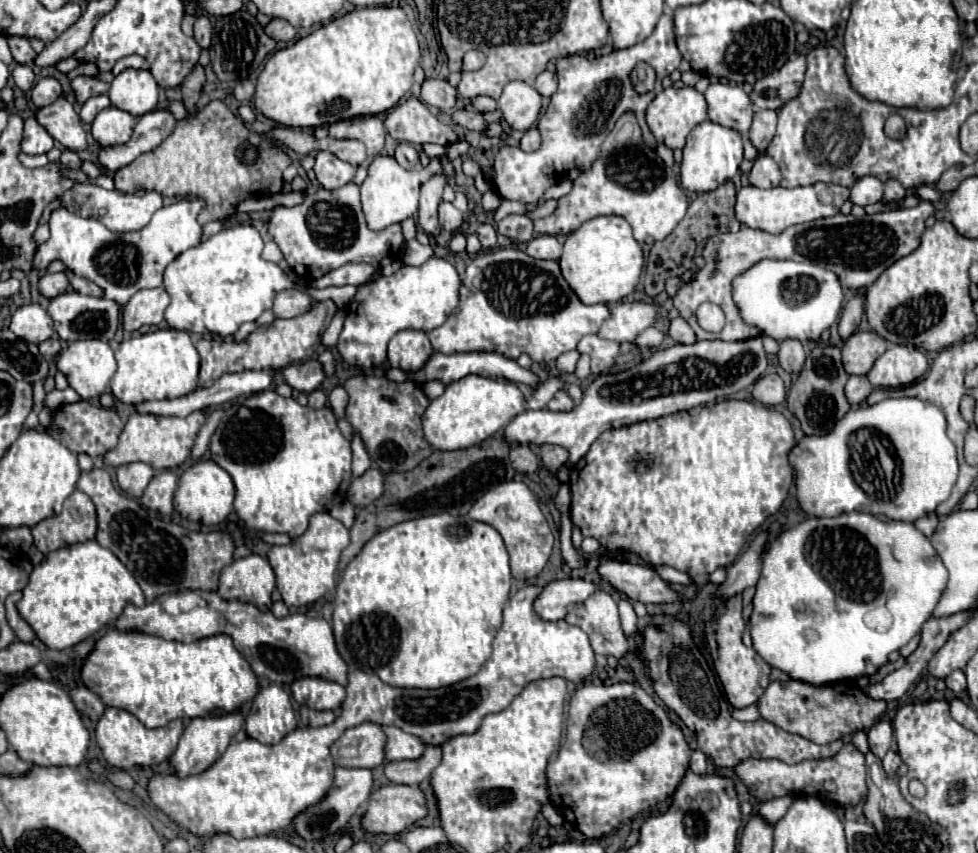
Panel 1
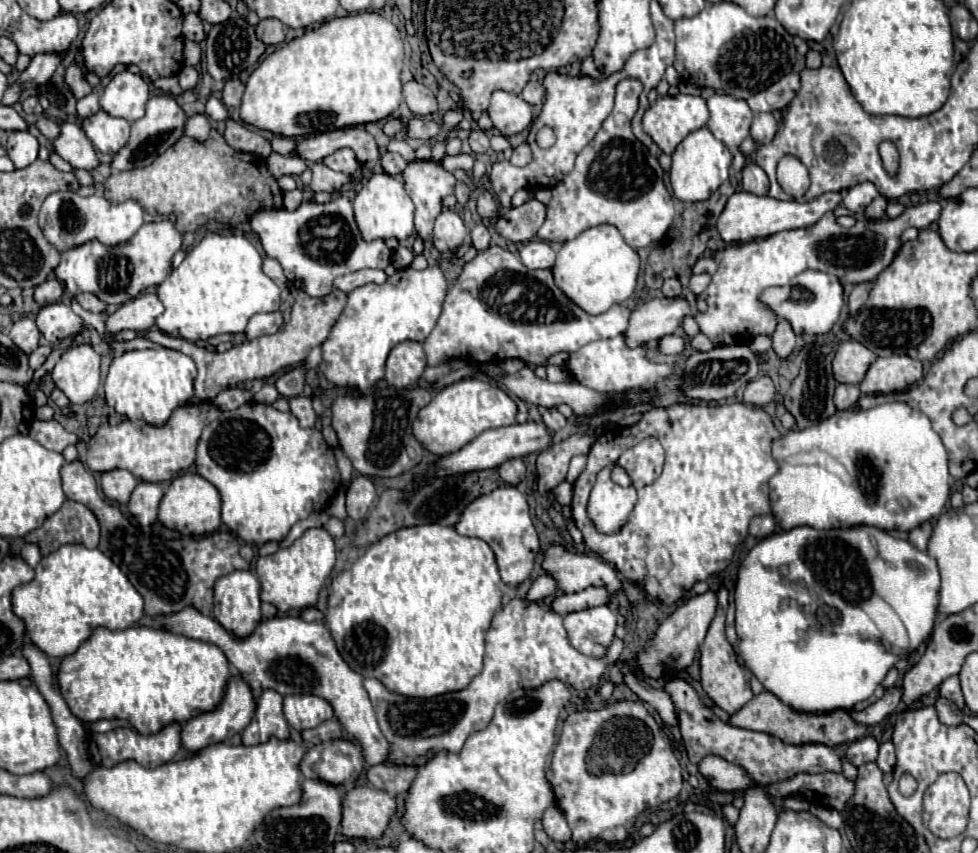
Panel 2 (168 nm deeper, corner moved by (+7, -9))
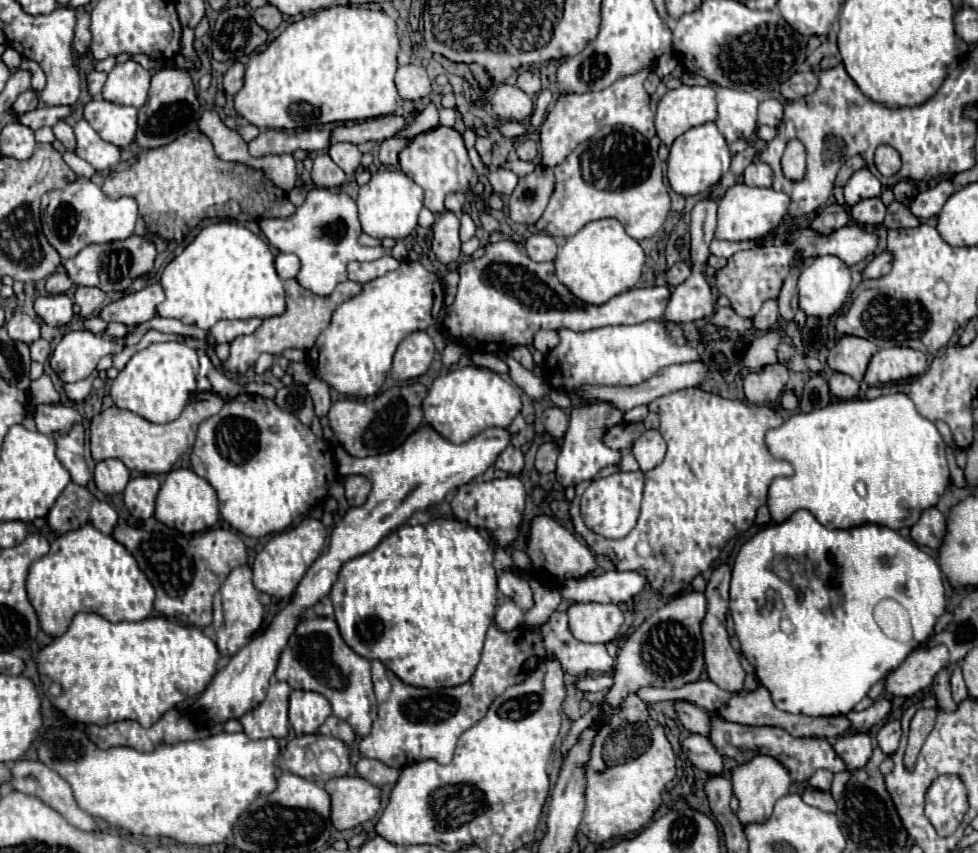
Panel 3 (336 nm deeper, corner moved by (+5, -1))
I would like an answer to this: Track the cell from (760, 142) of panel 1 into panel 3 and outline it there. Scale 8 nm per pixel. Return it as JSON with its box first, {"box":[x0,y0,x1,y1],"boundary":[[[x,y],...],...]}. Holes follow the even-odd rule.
{"box":[759,98,783,126],"boundary":[[[769,98],[759,104],[759,124],[777,126],[781,118],[783,118],[783,104],[779,100]]]}

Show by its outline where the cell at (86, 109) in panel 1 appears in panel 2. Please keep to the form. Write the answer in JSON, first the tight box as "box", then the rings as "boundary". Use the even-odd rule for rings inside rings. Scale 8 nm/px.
{"box":[77,92,101,118],"boundary":[[[91,92],[91,94],[87,94],[87,96],[83,96],[83,98],[77,100],[77,114],[81,118],[87,118],[87,116],[99,112],[99,110],[101,110],[101,106],[99,106],[97,92]]]}

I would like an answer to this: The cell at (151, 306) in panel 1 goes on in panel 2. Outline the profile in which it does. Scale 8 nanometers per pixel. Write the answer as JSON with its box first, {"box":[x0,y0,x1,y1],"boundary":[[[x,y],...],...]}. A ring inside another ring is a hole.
{"box":[105,292,163,334],"boundary":[[[147,292],[131,302],[125,302],[117,312],[113,312],[105,320],[107,334],[115,334],[121,330],[145,332],[155,324],[155,318],[163,312],[163,304],[155,292]]]}

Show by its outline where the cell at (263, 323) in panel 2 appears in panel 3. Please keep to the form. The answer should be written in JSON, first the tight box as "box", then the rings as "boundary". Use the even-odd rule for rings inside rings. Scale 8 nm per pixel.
{"box":[209,318,261,344],"boundary":[[[245,318],[245,320],[219,320],[211,330],[209,330],[209,342],[221,344],[221,342],[231,342],[237,336],[247,336],[253,334],[261,326],[261,318]]]}

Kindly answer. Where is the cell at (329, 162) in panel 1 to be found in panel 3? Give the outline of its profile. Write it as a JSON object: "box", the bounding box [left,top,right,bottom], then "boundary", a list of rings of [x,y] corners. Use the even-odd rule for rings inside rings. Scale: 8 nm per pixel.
{"box":[311,154,345,188],"boundary":[[[319,154],[315,156],[311,178],[315,186],[331,188],[331,186],[341,186],[345,182],[345,172],[327,154]]]}

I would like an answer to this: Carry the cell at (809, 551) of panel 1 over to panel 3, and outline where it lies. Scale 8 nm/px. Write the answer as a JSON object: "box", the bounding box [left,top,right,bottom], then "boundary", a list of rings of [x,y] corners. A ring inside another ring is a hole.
{"box":[731,510,945,716],"boundary":[[[797,510],[789,520],[785,520],[783,524],[769,524],[767,528],[763,528],[755,538],[751,538],[749,542],[743,544],[743,548],[739,550],[735,564],[733,564],[733,576],[731,576],[731,616],[735,622],[735,634],[741,642],[741,650],[747,656],[747,660],[753,664],[761,684],[771,692],[771,698],[775,702],[775,706],[781,706],[781,710],[789,710],[793,714],[809,714],[809,716],[833,716],[833,714],[849,714],[853,710],[853,706],[867,696],[869,688],[885,678],[891,670],[895,670],[905,656],[915,648],[909,644],[897,644],[897,648],[889,648],[889,638],[883,636],[883,632],[879,630],[879,626],[873,620],[873,606],[881,600],[881,598],[895,598],[903,604],[903,608],[911,614],[911,626],[913,626],[913,644],[921,644],[925,642],[931,632],[935,622],[939,620],[939,616],[943,616],[945,612],[945,588],[943,588],[943,578],[941,578],[941,570],[935,562],[933,556],[929,556],[927,552],[923,552],[915,542],[905,540],[903,536],[899,536],[897,531],[891,530],[879,524],[861,524],[849,530],[829,530],[825,526],[821,526],[815,516],[807,510]],[[811,556],[821,556],[821,558],[811,558]],[[833,566],[833,580],[837,582],[837,588],[841,592],[841,606],[837,606],[837,610],[833,610],[833,580],[829,576],[829,568]],[[833,614],[841,620],[843,626],[833,626]],[[891,652],[899,652],[903,656],[893,656]]]}

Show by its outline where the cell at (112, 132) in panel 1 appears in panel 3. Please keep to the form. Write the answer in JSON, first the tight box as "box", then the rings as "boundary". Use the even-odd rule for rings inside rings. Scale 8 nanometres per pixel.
{"box":[83,98,137,148],"boundary":[[[93,98],[85,104],[83,116],[105,142],[119,148],[127,148],[135,138],[137,110],[131,106],[119,106],[103,98]]]}

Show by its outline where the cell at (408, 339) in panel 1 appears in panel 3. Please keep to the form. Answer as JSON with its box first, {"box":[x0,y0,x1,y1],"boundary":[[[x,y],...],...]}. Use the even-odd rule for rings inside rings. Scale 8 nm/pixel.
{"box":[391,332,435,380],"boundary":[[[425,332],[409,334],[399,346],[393,356],[391,378],[393,380],[413,380],[427,372],[435,354],[433,340]]]}

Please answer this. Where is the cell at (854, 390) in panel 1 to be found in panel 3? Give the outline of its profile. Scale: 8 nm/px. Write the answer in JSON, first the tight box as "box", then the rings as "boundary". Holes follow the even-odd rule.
{"box":[829,372,859,400],"boundary":[[[835,372],[831,378],[829,378],[829,388],[831,388],[831,394],[839,400],[849,400],[849,398],[855,398],[857,392],[859,392],[859,384],[847,376],[847,374],[839,374]]]}

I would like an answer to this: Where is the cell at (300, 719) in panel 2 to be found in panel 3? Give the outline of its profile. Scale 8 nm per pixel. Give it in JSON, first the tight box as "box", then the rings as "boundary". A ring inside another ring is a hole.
{"box":[289,690,331,736],"boundary":[[[293,690],[289,698],[289,722],[297,736],[313,734],[331,714],[331,704],[319,692]]]}

